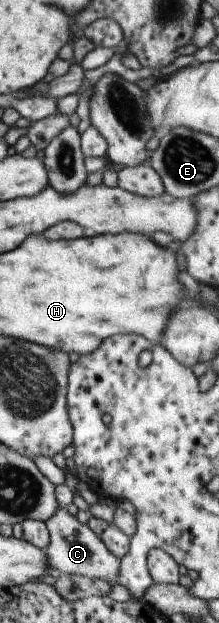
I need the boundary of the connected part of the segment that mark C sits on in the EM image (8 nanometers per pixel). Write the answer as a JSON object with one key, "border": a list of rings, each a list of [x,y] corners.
{"border":[[[58,510],[48,517],[44,524],[48,531],[48,544],[42,551],[47,556],[49,572],[51,576],[59,577],[61,574],[82,575],[91,579],[102,579],[114,585],[119,575],[120,561],[106,550],[101,540],[80,523],[75,516],[66,513],[66,510]]]}

